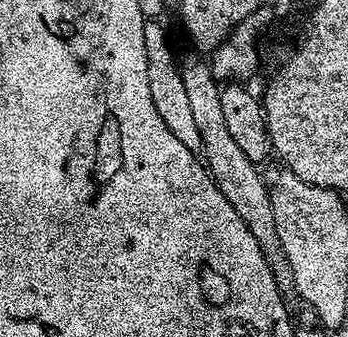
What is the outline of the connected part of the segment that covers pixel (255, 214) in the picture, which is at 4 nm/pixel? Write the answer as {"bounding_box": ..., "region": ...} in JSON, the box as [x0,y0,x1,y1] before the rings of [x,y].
{"bounding_box":[179,59,295,295],"region":[[[196,59],[179,66],[182,83],[185,84],[187,98],[190,99],[191,114],[201,136],[202,160],[208,166],[208,172],[216,181],[217,187],[230,199],[230,207],[242,215],[242,223],[250,227],[250,235],[258,239],[258,245],[270,267],[280,292],[285,295],[295,294],[294,272],[279,241],[278,230],[274,223],[274,210],[271,206],[269,182],[259,173],[257,162],[246,157],[245,152],[234,143],[233,136],[226,128],[222,112],[221,86],[212,73],[212,66],[207,60]]]}

